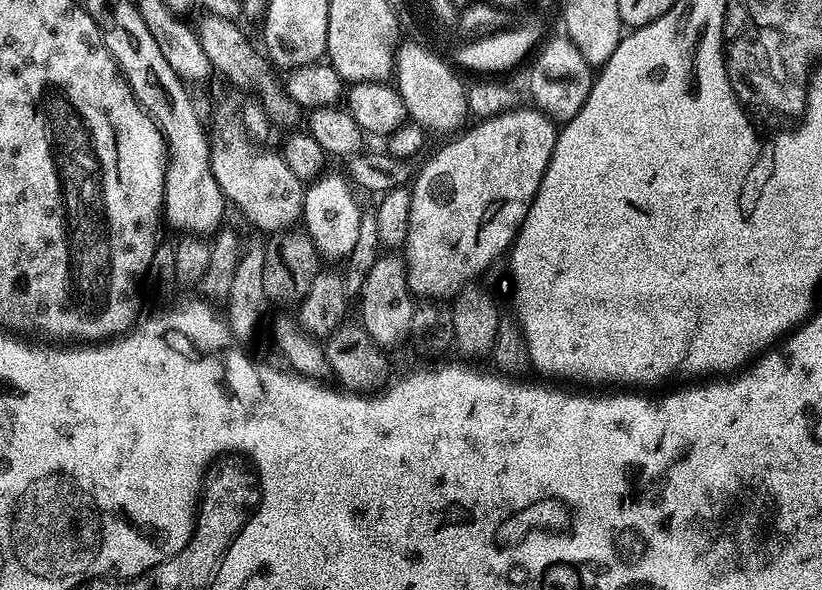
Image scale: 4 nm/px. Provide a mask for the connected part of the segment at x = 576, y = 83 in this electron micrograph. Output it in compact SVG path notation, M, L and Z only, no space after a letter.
M559 35L553 40L545 39L542 47L535 53L536 61L533 62L532 73L528 76L528 88L532 91L531 103L539 111L552 117L553 121L567 122L578 114L578 110L582 110L588 100L594 68L586 62L586 58L582 58L578 46L574 46L574 42L567 35Z

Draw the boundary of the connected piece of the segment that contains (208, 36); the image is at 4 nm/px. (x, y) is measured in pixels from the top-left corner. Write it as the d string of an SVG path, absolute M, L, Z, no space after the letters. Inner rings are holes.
M211 14L202 15L200 21L194 24L198 42L202 44L202 51L206 58L210 58L213 69L217 73L221 72L224 76L229 76L240 88L249 88L253 93L262 91L266 93L266 98L260 101L264 112L276 124L281 124L287 130L295 129L296 123L301 123L302 109L290 99L287 92L280 90L281 81L279 79L268 82L270 76L263 68L259 56L252 49L252 44L248 41L248 36L239 28L235 19L213 16ZM277 89L278 94L275 90Z

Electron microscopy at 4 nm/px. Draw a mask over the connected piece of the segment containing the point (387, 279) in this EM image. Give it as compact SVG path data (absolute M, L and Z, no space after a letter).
M380 254L360 285L358 297L360 297L359 323L363 324L370 338L374 338L374 342L379 344L381 349L389 350L388 348L402 343L404 339L409 339L412 331L412 315L416 313L417 305L408 288L408 266L403 255Z

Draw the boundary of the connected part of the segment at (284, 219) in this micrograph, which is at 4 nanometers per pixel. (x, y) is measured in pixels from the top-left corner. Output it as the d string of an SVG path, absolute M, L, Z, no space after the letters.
M232 100L215 103L208 133L211 173L225 199L238 206L250 223L267 234L291 229L303 217L305 185L296 178L283 155L260 148L252 140L245 118Z

